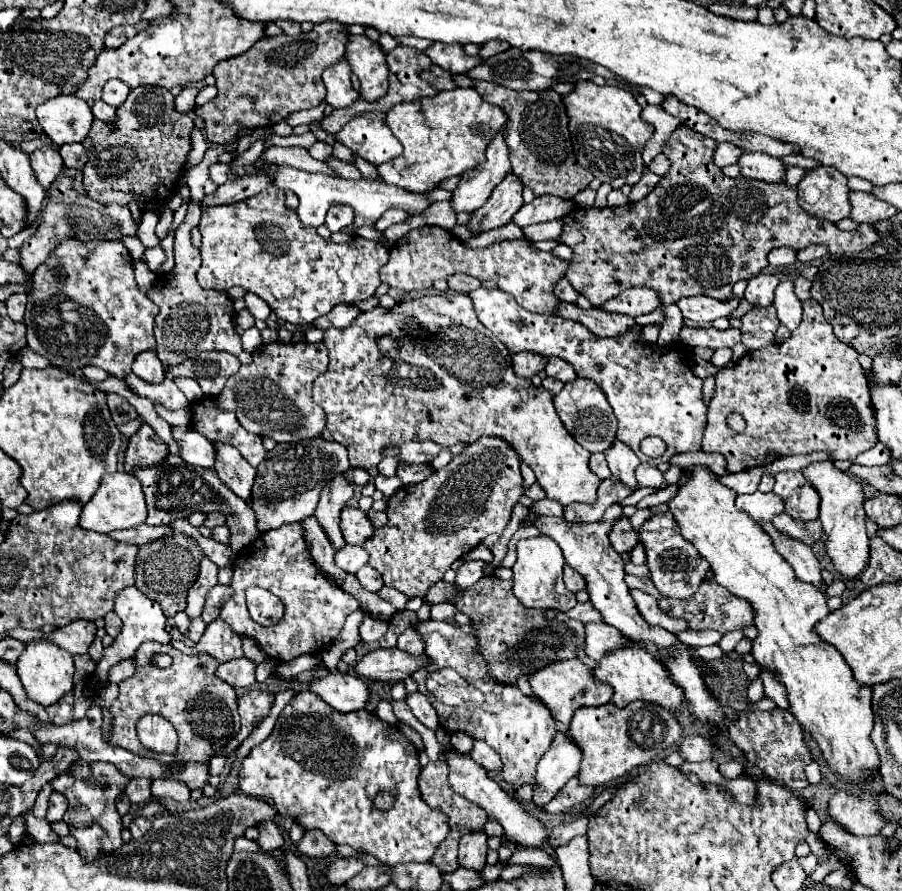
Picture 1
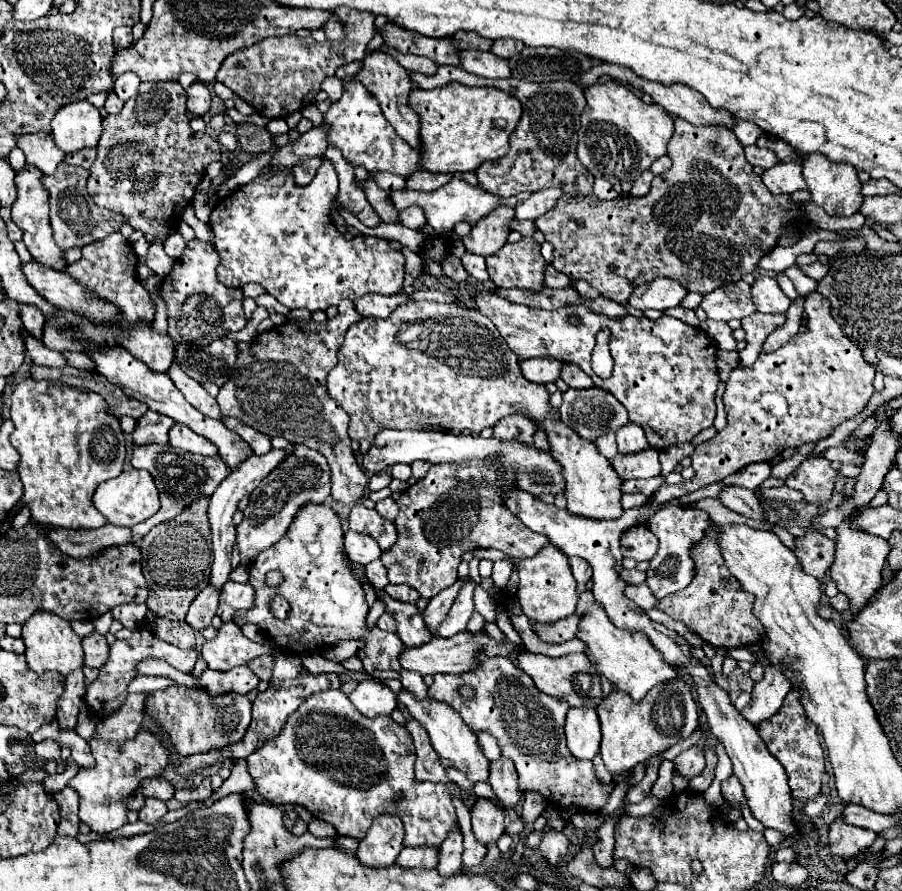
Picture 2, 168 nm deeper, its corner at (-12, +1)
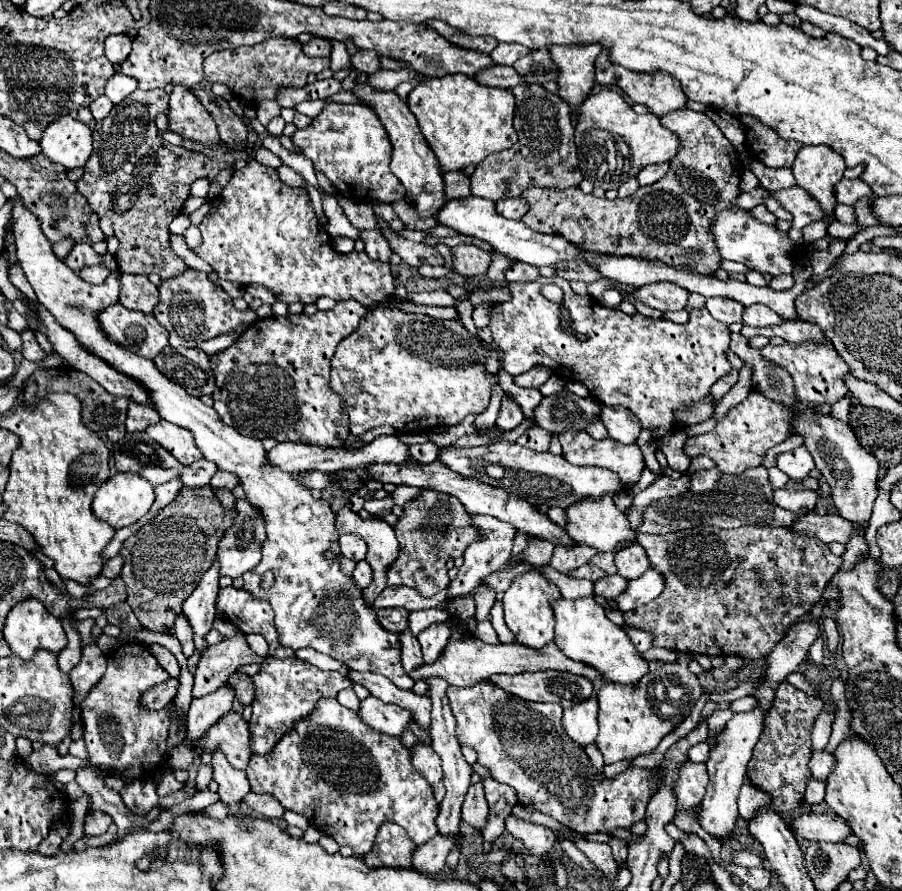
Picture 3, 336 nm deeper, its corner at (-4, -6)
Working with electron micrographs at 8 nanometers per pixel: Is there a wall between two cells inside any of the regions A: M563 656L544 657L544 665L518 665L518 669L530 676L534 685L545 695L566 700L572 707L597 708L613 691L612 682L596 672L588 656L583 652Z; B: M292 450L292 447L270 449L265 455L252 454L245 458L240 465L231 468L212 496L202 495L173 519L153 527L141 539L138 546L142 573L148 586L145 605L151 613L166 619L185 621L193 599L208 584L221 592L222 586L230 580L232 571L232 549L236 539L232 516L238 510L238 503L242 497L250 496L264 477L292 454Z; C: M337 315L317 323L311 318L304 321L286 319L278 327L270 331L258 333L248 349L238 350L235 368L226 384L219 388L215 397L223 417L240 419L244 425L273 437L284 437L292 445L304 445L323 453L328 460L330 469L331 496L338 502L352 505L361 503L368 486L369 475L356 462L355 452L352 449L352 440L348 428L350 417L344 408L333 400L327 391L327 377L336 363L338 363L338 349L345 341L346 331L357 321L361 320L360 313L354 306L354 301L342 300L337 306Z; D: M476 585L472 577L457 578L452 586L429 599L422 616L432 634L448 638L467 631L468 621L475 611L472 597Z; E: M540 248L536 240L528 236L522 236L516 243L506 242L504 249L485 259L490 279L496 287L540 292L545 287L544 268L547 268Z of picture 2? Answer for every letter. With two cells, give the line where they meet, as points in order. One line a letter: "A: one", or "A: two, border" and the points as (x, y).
A: one
B: two, border (210, 496), (207, 507), (207, 518), (212, 543), (209, 583)
C: one
D: two, border (473, 580), (469, 580), (457, 592), (451, 607), (435, 629), (434, 634)
E: one

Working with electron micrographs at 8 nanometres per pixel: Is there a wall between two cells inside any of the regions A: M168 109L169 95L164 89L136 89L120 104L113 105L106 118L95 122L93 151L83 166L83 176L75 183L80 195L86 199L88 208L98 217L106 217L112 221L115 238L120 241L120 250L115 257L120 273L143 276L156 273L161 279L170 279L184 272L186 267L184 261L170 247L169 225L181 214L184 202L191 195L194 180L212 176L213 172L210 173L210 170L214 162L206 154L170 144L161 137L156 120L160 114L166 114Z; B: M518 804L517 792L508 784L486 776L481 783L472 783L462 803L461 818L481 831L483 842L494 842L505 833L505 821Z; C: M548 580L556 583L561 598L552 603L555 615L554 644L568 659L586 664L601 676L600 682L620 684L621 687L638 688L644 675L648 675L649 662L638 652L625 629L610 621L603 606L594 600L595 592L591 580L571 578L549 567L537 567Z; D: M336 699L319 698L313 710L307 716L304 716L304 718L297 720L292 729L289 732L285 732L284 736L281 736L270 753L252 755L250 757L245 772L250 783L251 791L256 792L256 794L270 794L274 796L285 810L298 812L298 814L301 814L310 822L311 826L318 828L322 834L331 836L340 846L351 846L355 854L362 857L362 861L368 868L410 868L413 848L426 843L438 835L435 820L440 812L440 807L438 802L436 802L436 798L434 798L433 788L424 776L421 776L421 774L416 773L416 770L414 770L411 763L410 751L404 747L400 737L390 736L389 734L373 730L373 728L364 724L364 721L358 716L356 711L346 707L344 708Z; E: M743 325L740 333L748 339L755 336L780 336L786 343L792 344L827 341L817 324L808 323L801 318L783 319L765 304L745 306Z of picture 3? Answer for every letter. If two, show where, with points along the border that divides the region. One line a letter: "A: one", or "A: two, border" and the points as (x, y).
A: one
B: two, border (481, 783), (488, 807), (487, 822), (481, 830)
C: two, border (561, 597), (567, 599), (586, 596), (593, 597)
D: two, border (415, 846), (397, 823), (384, 821), (376, 829), (373, 846), (360, 855)
E: two, border (783, 319), (780, 323), (771, 326), (743, 324)

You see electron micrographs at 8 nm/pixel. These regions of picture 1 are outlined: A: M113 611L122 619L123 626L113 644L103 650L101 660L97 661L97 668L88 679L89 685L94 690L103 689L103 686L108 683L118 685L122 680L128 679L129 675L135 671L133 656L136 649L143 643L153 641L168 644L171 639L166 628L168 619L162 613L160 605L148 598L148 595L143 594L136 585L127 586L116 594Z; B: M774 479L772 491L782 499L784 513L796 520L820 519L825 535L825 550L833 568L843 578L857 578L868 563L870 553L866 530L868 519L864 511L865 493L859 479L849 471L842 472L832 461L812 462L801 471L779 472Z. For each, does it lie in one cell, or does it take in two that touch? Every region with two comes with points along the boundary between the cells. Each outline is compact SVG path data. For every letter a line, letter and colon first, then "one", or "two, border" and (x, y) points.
A: two, border (132, 657), (118, 661), (108, 671), (107, 678), (109, 682)
B: two, border (801, 470), (803, 477), (819, 498), (819, 518)

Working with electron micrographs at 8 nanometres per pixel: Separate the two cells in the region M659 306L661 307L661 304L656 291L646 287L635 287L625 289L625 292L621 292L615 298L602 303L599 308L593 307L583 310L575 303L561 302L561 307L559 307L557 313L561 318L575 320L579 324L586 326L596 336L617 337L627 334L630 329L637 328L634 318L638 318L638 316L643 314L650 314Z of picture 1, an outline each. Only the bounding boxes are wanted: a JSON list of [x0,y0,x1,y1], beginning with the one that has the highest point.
[[599,287,661,318],[557,302,637,337]]

